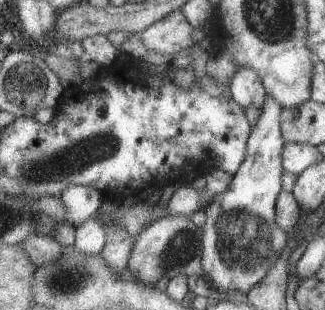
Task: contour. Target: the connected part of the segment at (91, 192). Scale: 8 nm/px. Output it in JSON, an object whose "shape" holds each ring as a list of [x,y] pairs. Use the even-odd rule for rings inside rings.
{"shape":[[[70,185],[62,193],[62,201],[67,209],[65,220],[78,227],[88,218],[95,217],[103,204],[101,193],[93,187]]]}

